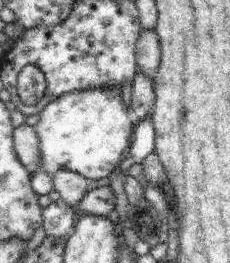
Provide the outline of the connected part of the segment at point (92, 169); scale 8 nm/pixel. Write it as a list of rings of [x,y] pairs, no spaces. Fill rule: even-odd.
[[[98,87],[63,94],[55,101],[49,102],[41,112],[41,119],[34,126],[39,136],[41,150],[41,170],[53,175],[57,170],[66,169],[81,174],[90,180],[103,180],[113,174],[113,170],[124,159],[133,136],[135,119],[130,108],[120,96],[116,87]]]

